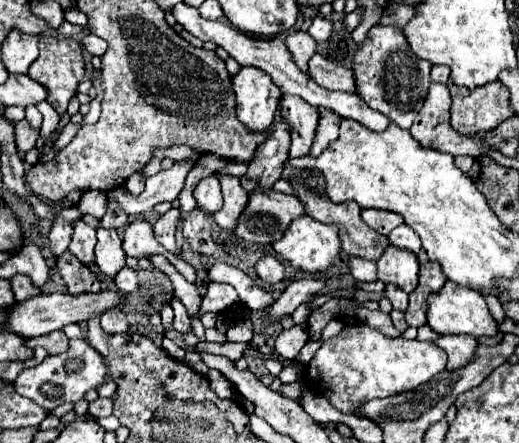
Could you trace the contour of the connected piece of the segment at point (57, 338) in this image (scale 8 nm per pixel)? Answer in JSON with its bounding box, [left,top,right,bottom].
[26,330,70,354]

